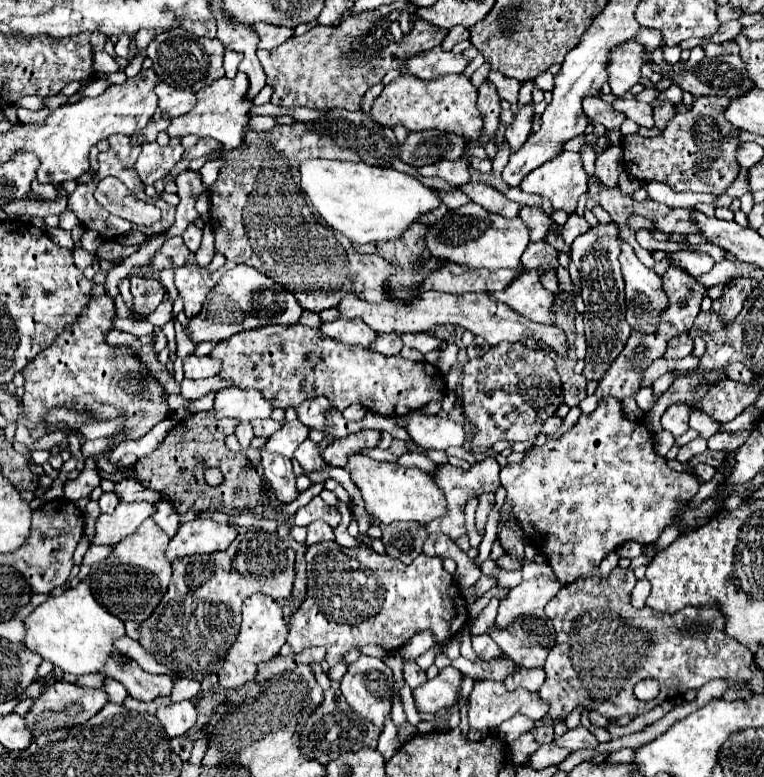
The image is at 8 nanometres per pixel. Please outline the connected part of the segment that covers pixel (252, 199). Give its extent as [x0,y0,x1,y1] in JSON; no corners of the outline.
[211,122,391,312]

